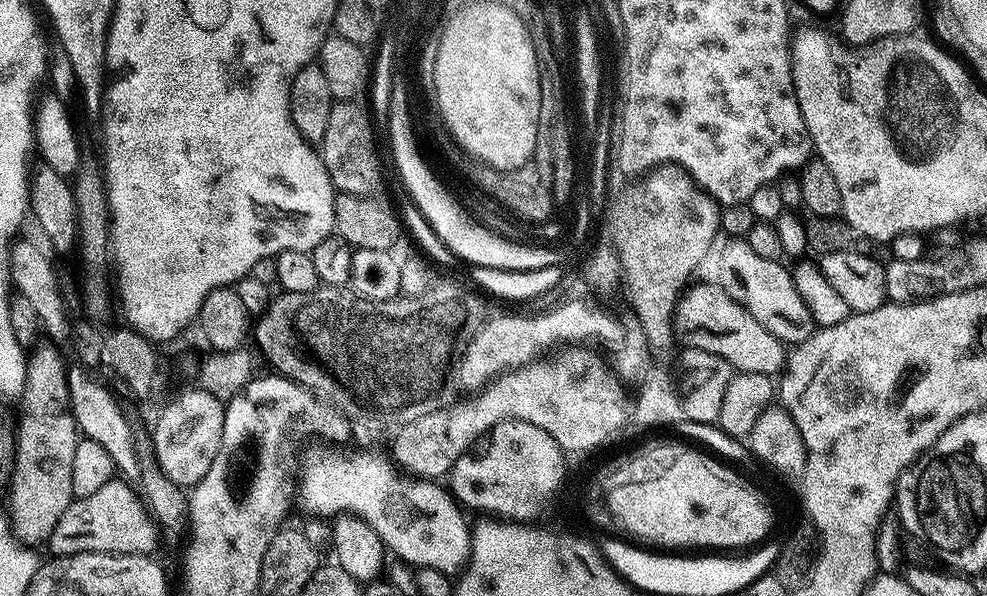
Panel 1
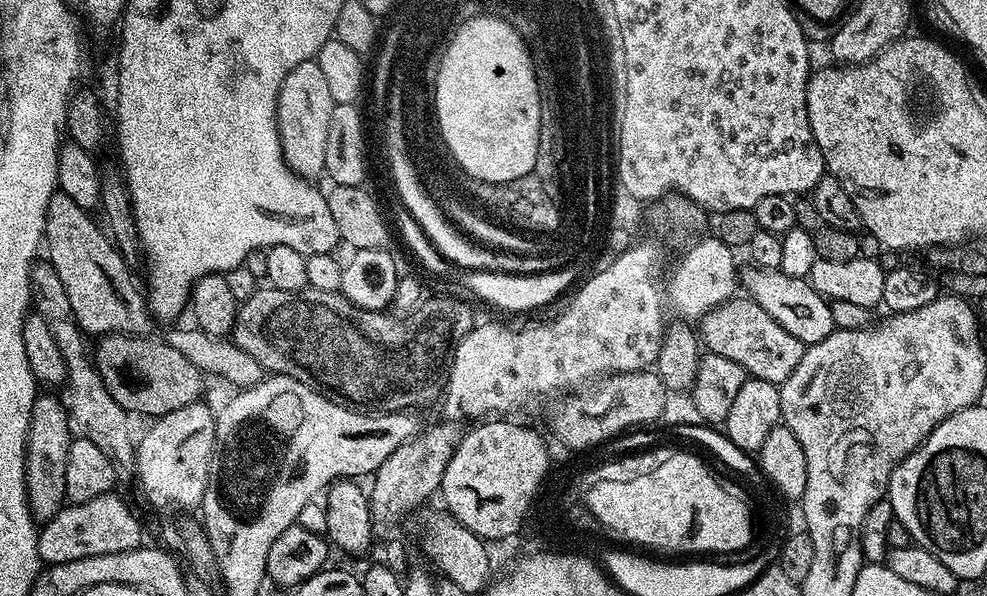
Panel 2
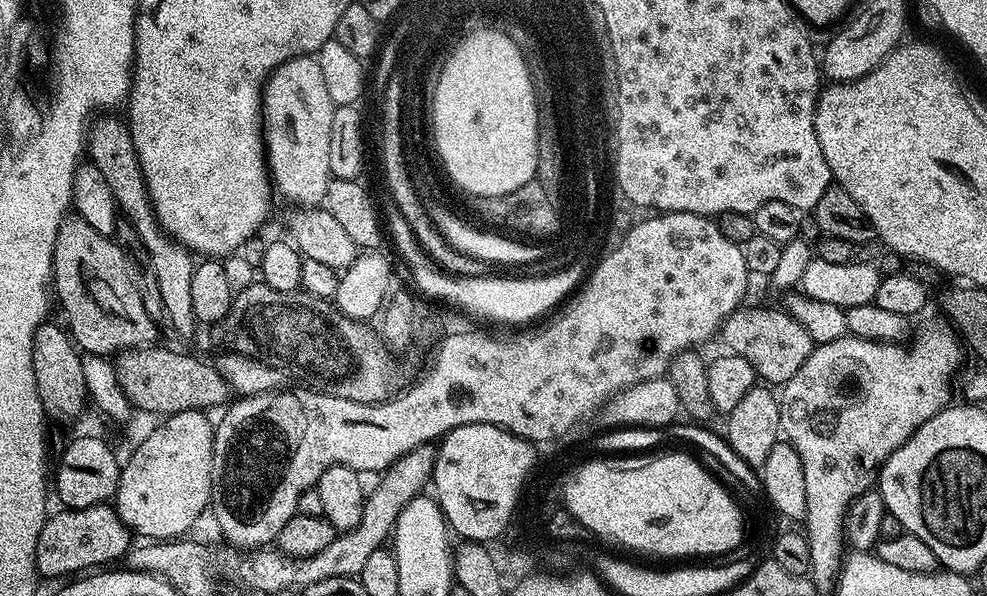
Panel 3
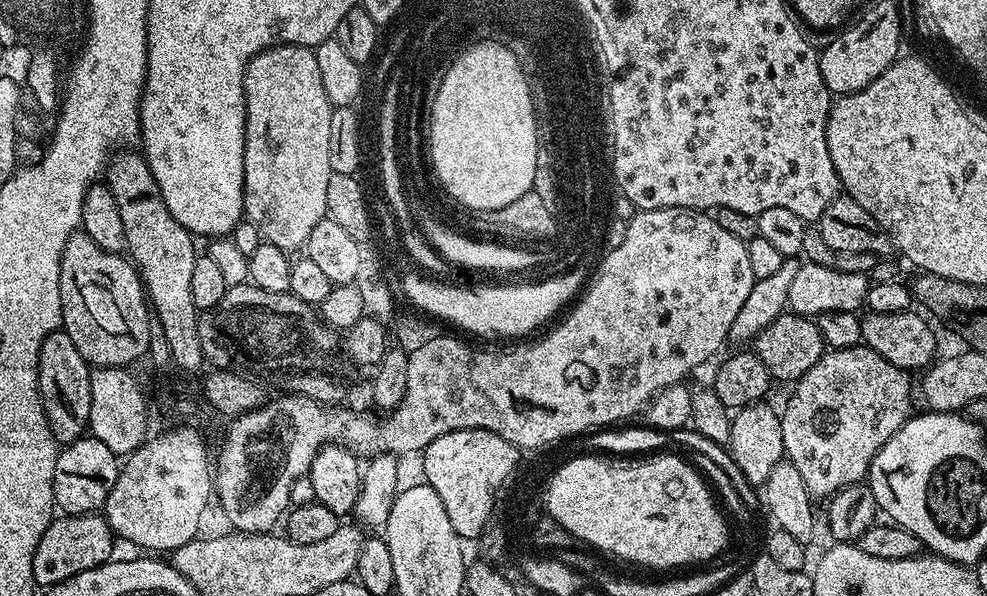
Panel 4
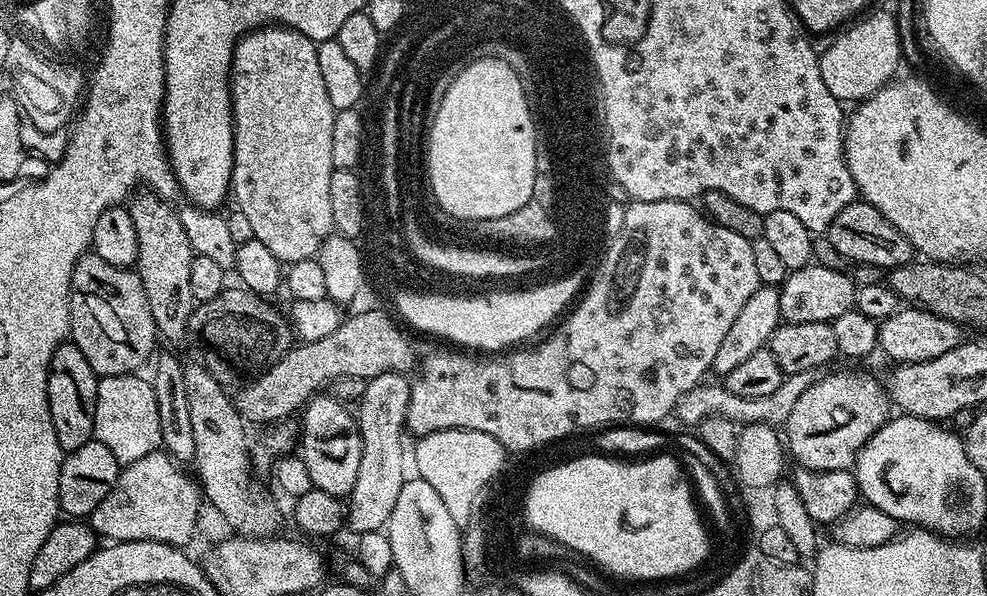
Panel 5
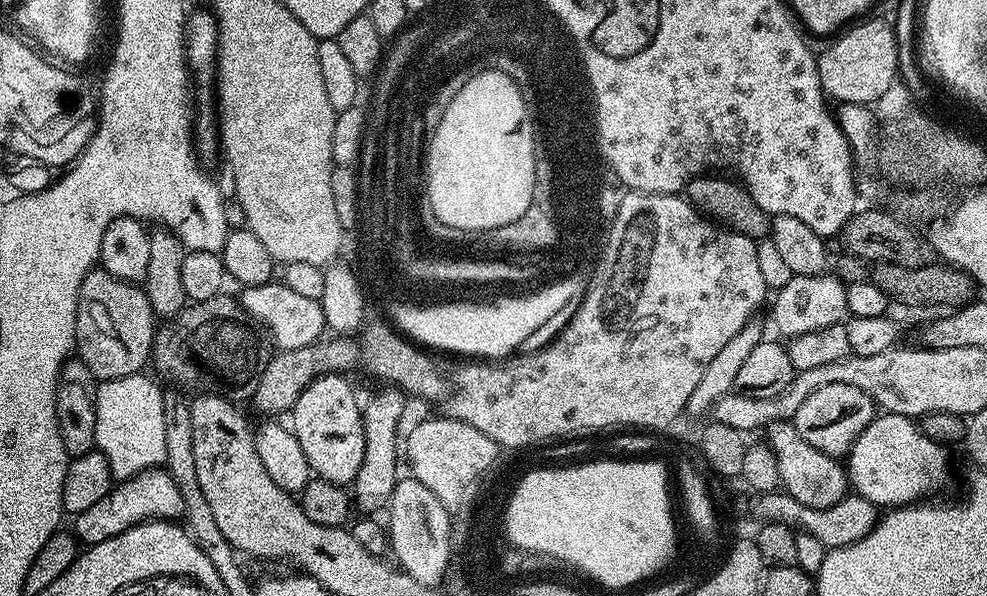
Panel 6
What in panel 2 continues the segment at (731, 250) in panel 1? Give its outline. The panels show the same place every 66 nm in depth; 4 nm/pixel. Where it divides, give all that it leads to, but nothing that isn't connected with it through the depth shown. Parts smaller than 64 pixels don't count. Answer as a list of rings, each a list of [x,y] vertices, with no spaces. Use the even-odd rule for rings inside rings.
[[[755,266],[749,269],[749,272],[745,276],[743,273],[742,276],[743,291],[751,300],[758,302],[758,306],[762,306],[762,310],[766,310],[766,314],[770,314],[774,322],[778,322],[778,326],[790,330],[794,338],[798,338],[807,346],[822,342],[822,338],[836,331],[831,303],[817,292],[807,279],[788,277],[779,270],[766,270]]]

